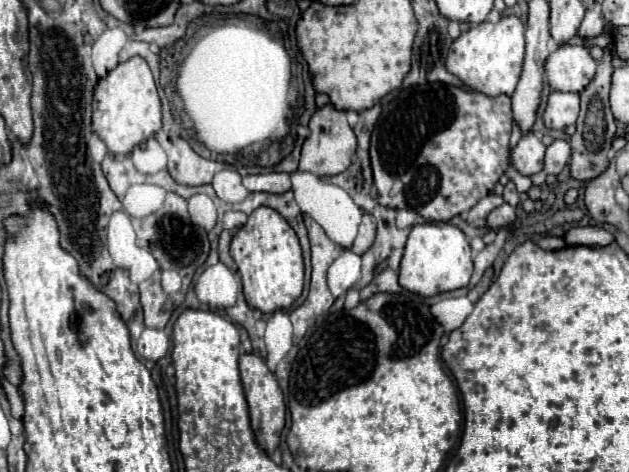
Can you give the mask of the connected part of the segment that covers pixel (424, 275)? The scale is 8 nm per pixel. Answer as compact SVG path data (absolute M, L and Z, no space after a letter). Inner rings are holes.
M417 224L411 228L401 268L399 268L399 284L421 296L435 296L439 292L451 292L457 288L465 288L473 274L473 254L467 236L453 224Z

